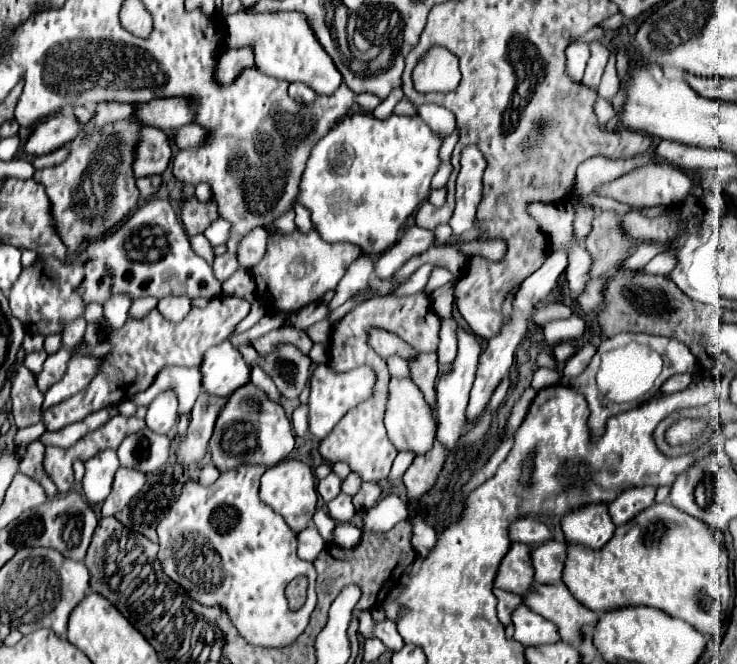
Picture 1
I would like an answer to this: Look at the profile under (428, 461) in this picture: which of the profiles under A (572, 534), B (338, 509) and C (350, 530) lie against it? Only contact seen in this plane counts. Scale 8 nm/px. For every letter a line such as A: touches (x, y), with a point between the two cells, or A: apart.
A: apart
B: apart
C: apart

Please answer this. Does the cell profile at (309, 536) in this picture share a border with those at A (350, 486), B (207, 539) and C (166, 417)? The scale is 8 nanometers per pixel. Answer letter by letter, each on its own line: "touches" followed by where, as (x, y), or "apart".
A: apart
B: touches (296, 551)
C: apart

